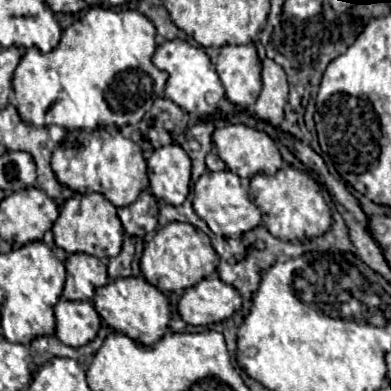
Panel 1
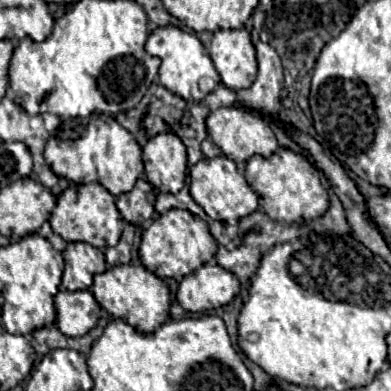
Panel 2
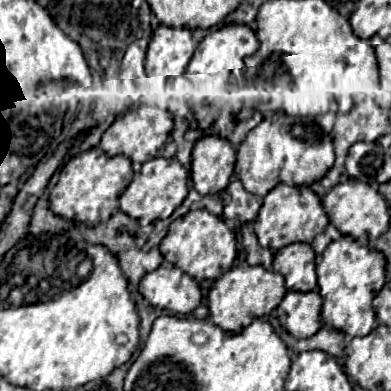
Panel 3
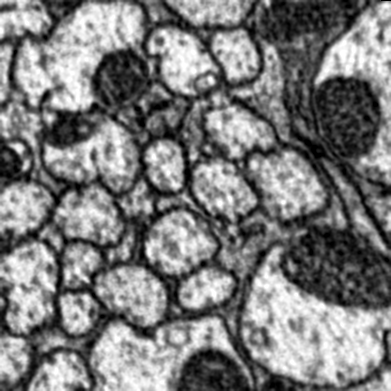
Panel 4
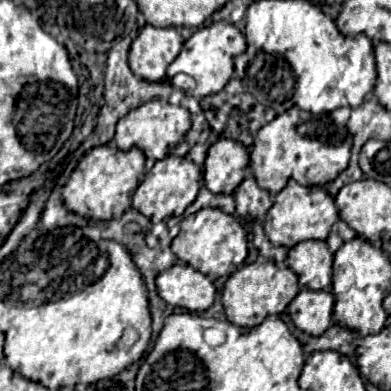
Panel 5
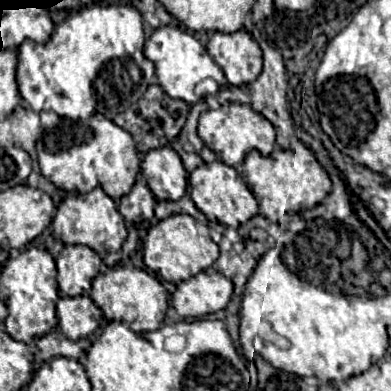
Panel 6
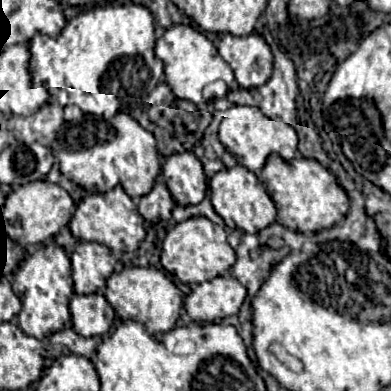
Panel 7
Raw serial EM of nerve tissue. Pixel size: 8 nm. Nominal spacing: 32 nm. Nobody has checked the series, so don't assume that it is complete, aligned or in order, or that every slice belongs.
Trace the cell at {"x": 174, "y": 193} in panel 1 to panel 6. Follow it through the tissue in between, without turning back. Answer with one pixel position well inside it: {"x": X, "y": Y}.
{"x": 166, "y": 178}

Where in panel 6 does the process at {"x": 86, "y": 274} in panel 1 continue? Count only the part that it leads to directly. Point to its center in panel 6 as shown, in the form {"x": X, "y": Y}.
{"x": 77, "y": 265}

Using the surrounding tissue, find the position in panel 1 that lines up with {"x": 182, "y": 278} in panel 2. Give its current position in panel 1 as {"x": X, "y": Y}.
{"x": 183, "y": 291}

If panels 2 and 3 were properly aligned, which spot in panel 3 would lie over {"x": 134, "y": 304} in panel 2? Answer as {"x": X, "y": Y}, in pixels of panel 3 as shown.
{"x": 243, "y": 305}

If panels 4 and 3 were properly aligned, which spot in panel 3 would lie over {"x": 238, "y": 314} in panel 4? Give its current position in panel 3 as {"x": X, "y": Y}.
{"x": 139, "y": 315}

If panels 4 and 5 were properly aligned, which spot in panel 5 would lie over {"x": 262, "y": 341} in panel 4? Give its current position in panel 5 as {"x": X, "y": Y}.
{"x": 128, "y": 341}

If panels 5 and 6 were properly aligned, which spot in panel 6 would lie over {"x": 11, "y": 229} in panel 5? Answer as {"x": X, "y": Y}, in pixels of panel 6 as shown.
{"x": 380, "y": 223}

